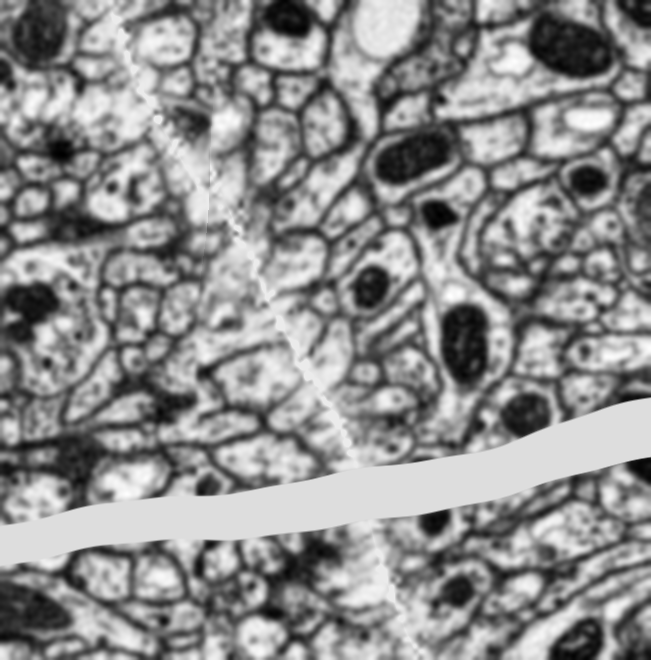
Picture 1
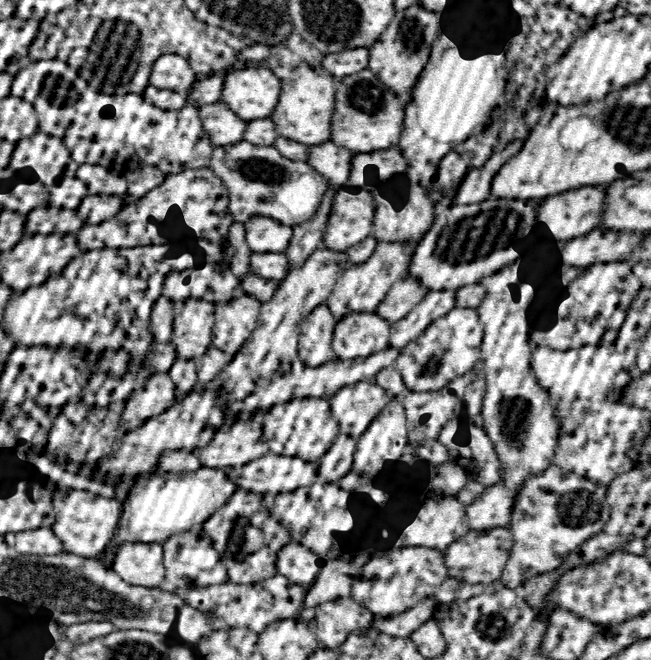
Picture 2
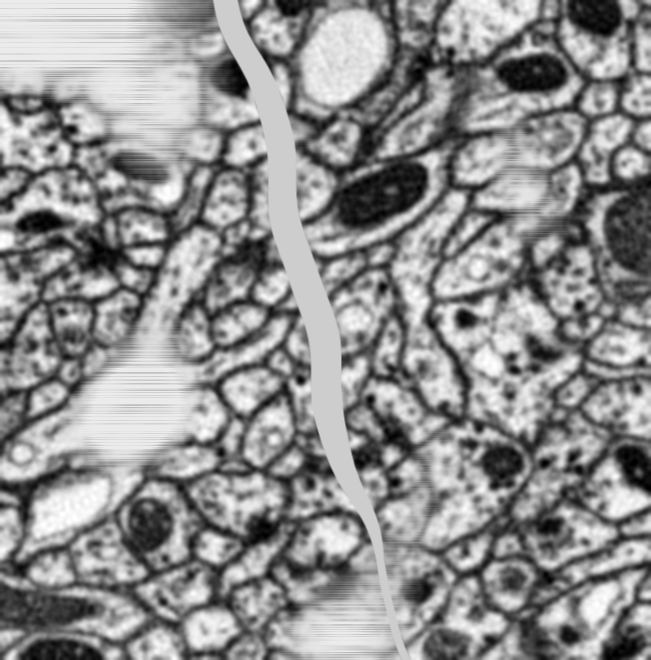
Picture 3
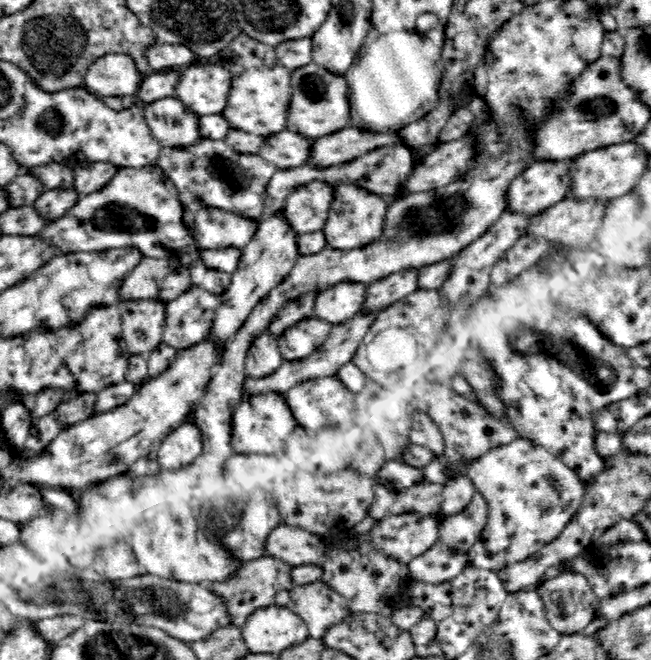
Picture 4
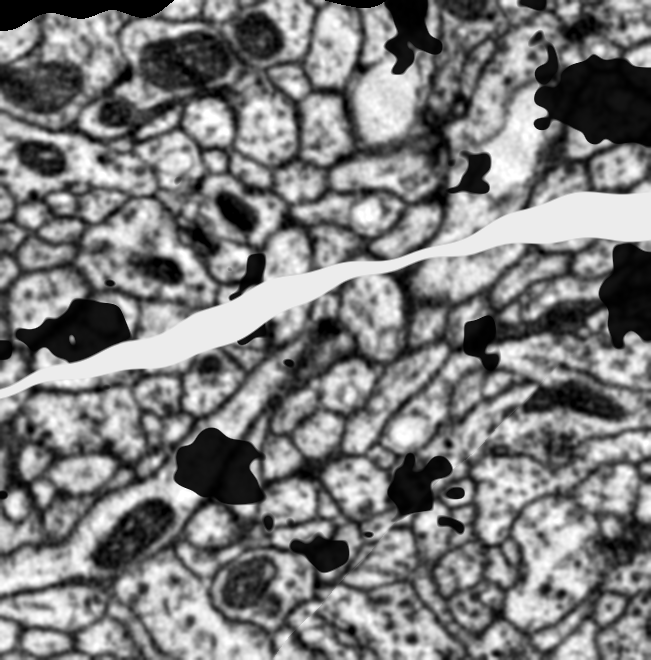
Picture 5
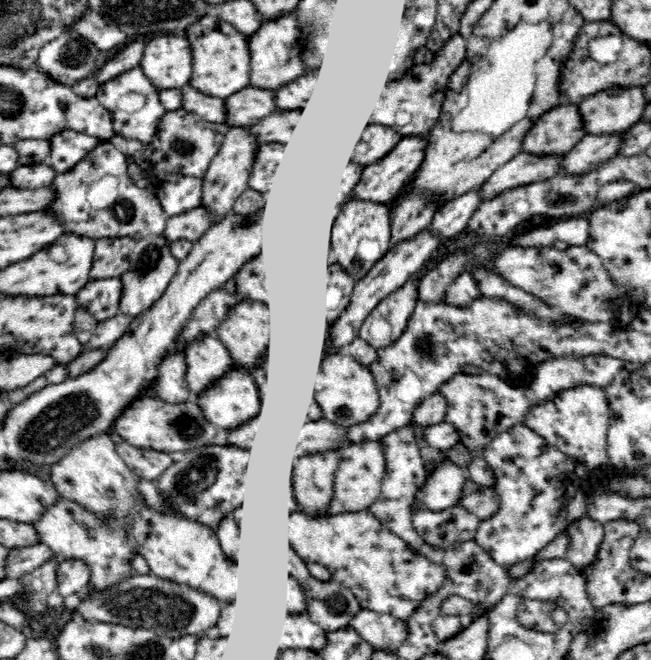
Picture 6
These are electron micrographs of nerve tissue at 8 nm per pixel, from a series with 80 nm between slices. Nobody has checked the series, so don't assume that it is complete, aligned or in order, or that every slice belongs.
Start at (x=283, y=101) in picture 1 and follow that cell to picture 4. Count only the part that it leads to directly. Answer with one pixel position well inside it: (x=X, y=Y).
(x=337, y=149)

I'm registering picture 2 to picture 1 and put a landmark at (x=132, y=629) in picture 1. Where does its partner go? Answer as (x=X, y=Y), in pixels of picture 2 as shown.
(x=164, y=611)

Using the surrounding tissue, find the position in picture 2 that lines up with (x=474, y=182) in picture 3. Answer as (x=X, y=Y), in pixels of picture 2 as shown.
(x=576, y=230)

